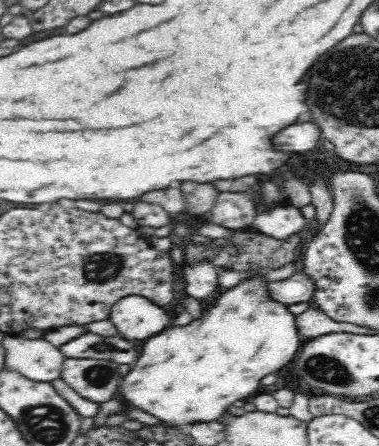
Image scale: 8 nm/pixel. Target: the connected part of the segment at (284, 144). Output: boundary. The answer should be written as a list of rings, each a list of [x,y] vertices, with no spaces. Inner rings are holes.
[[[294,124],[273,136],[272,149],[287,153],[306,152],[310,148],[316,148],[318,141],[322,139],[320,128],[316,124]]]

